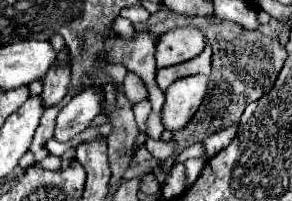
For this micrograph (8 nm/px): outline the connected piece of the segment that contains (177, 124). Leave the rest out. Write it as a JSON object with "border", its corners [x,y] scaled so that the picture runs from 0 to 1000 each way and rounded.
{"border":[[[640,378],[599,398],[572,438],[572,498],[558,517],[558,627],[565,647],[620,647],[654,567],[682,537],[695,468],[709,458],[709,378]]]}

